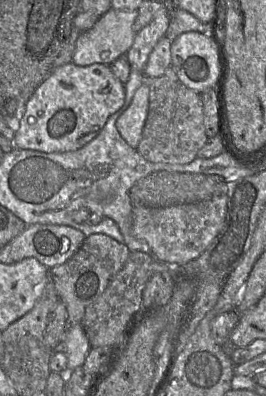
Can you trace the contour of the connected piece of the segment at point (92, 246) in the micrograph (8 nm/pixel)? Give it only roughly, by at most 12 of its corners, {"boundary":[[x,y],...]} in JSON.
{"boundary":[[105,234],[85,238],[49,269],[67,327],[106,289],[129,249]]}

